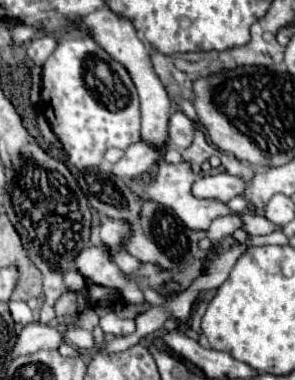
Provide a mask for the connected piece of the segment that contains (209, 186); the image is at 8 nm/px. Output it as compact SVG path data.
M220 173L220 175L208 175L200 177L192 185L192 193L200 199L218 199L218 201L230 201L246 189L246 181L242 177Z

